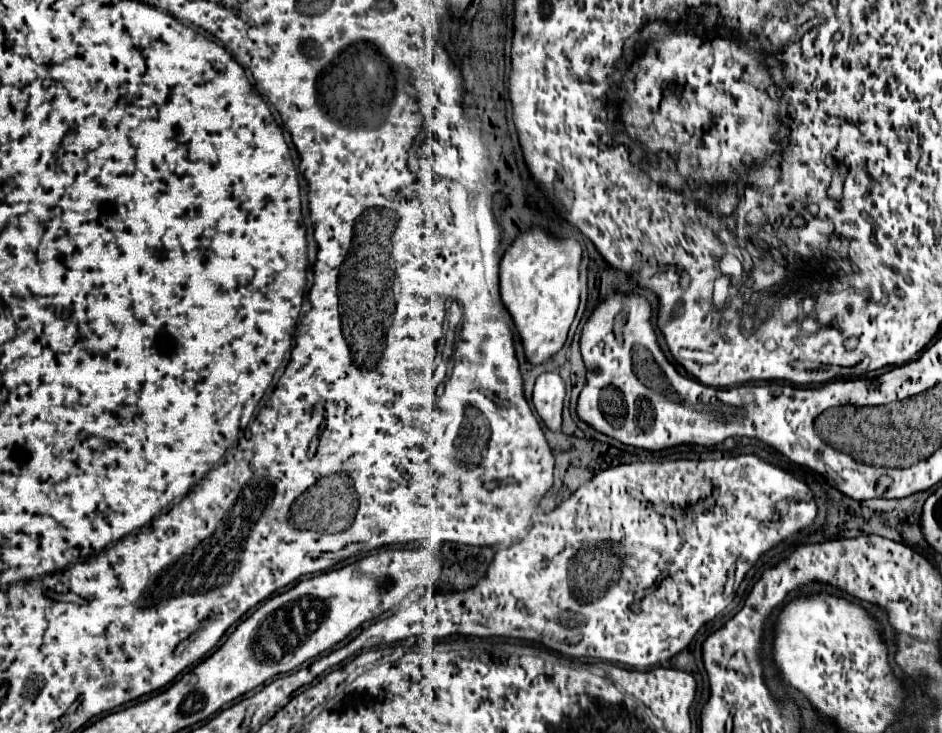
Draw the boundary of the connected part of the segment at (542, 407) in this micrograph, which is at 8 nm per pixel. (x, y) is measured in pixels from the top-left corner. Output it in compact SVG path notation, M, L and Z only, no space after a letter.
M543 372L533 390L533 406L541 420L555 432L561 430L565 382L557 372Z

